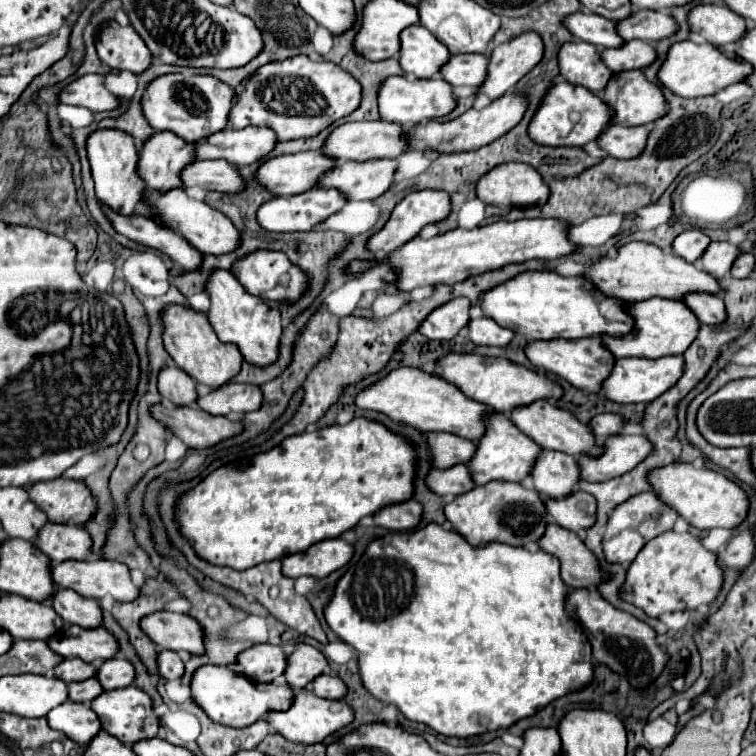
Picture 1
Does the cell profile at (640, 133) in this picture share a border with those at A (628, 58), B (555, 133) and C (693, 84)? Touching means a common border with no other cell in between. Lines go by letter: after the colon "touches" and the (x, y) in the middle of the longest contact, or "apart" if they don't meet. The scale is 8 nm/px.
A: apart
B: touches (602, 131)
C: apart

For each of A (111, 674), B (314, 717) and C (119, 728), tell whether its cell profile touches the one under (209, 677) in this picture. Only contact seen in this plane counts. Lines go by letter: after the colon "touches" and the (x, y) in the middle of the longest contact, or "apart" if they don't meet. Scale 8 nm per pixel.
A: apart
B: touches (281, 710)
C: apart

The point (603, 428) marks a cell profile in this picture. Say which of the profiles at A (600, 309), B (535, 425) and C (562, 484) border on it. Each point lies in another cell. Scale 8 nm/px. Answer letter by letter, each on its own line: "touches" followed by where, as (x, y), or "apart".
A: apart
B: touches (592, 433)
C: apart

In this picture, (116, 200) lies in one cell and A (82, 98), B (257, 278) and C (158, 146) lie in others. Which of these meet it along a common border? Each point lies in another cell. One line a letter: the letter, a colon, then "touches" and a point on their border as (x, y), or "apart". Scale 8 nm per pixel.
A: apart
B: apart
C: touches (138, 173)

